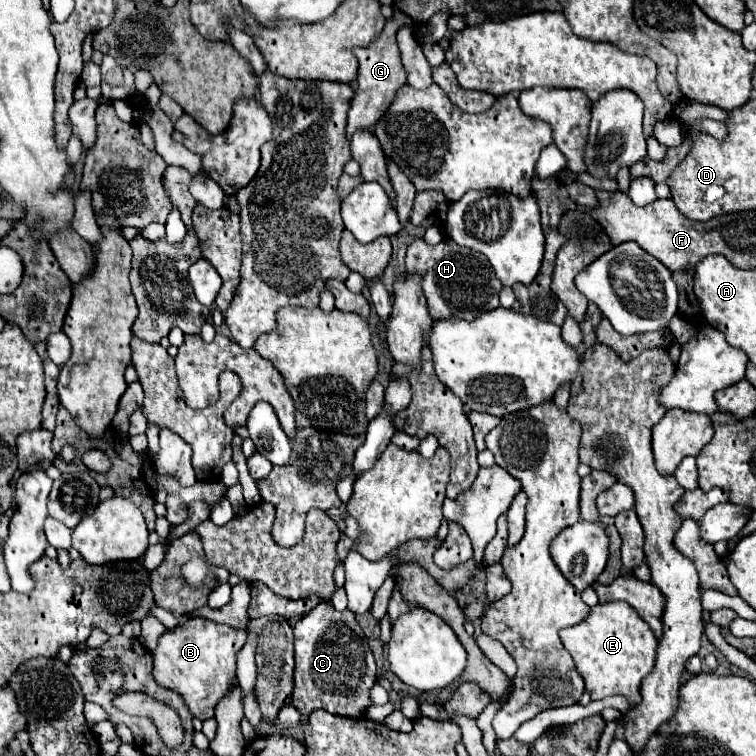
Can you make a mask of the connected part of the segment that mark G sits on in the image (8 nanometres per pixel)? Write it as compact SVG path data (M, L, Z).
M396 10L394 18L390 18L382 30L382 36L370 44L368 48L354 48L354 54L360 62L360 68L358 68L358 86L354 84L354 100L352 100L352 106L350 106L350 112L348 112L348 128L346 128L346 136L348 140L352 138L352 134L356 130L370 130L378 124L378 120L386 114L386 110L390 108L392 100L396 98L396 92L398 88L402 88L406 84L406 70L402 66L402 60L400 60L400 50L398 50L398 44L396 44L396 32L400 26L410 26L414 28L414 22L402 14L400 10Z

